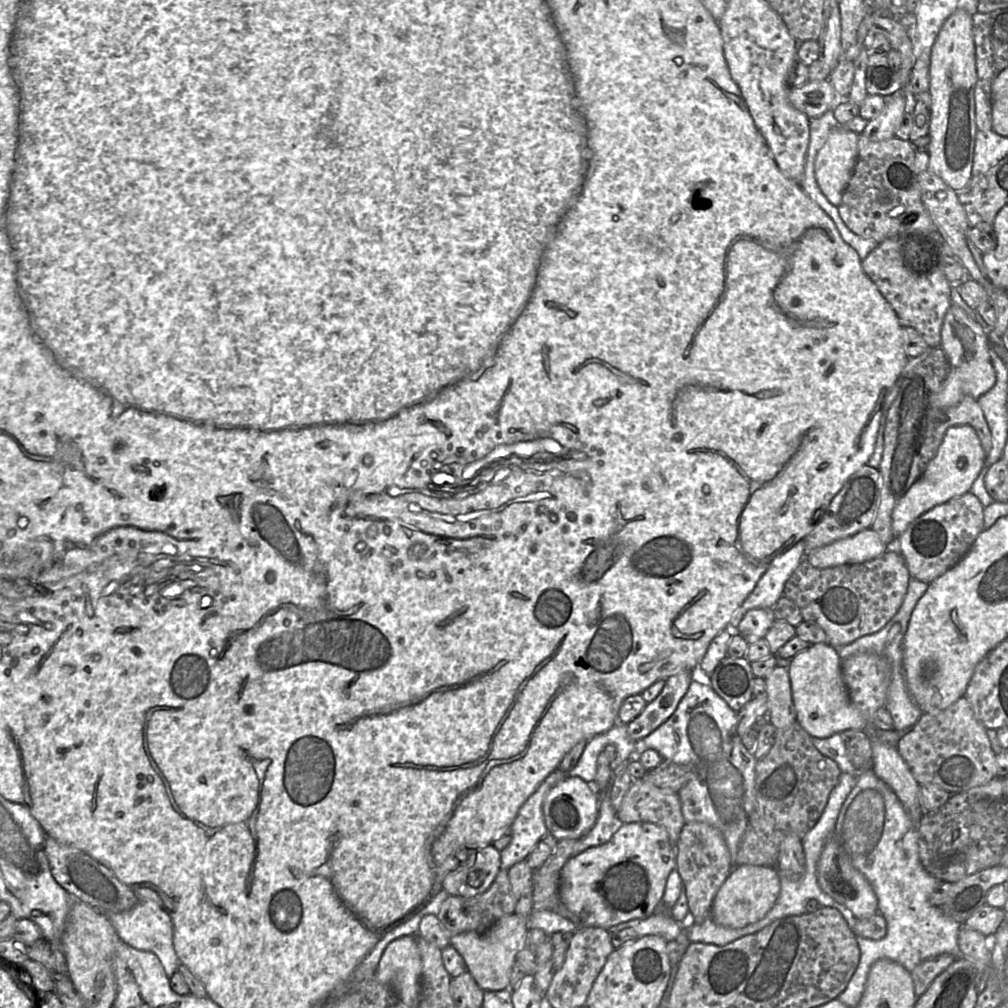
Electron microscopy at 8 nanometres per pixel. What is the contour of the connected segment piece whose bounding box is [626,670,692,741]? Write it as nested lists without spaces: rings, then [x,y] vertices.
[[[688,670],[668,677],[659,695],[647,703],[634,720],[626,724],[628,736],[639,741],[657,729],[674,713],[691,682],[691,671]]]

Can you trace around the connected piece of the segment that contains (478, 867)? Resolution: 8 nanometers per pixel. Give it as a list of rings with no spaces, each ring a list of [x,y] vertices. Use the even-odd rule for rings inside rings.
[[[493,845],[463,848],[465,861],[450,871],[442,881],[442,889],[450,896],[475,897],[486,892],[501,869],[501,852]]]

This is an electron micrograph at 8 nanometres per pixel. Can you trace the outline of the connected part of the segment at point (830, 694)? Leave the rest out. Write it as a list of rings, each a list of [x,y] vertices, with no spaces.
[[[828,643],[811,644],[797,653],[788,668],[797,722],[810,736],[827,738],[845,730],[865,730],[866,720],[852,703],[845,685],[841,658]]]

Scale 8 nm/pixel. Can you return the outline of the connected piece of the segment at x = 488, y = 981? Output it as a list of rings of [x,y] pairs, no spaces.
[[[513,913],[499,919],[483,933],[469,931],[450,936],[450,944],[463,957],[467,970],[484,991],[510,988],[512,967],[517,953],[524,945],[528,920]]]

